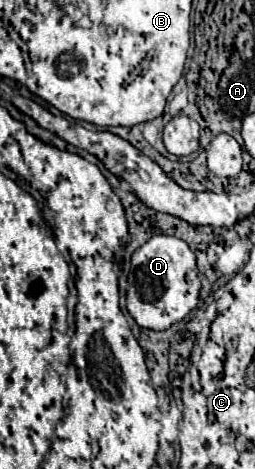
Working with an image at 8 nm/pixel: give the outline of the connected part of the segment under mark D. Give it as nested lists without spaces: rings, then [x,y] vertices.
[[[153,235],[131,257],[131,275],[127,291],[127,311],[135,317],[139,327],[165,331],[173,323],[185,319],[189,311],[199,303],[201,273],[195,261],[195,253],[183,239],[169,235]]]

